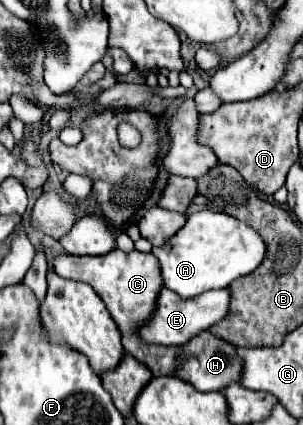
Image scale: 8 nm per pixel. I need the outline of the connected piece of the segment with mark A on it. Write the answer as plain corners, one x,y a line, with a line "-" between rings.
202,209
198,213
190,213
186,225
160,249
152,249
152,253
158,257
160,267
162,267
162,279
164,279
164,287
176,291
180,297
188,299
188,297
196,297
204,291
210,289
222,289
228,287
232,281
236,281
238,277
244,277
248,273
252,273
262,259
266,257
266,243
260,237
260,233
256,229
252,229
250,225
226,215
226,213
216,213
210,209

